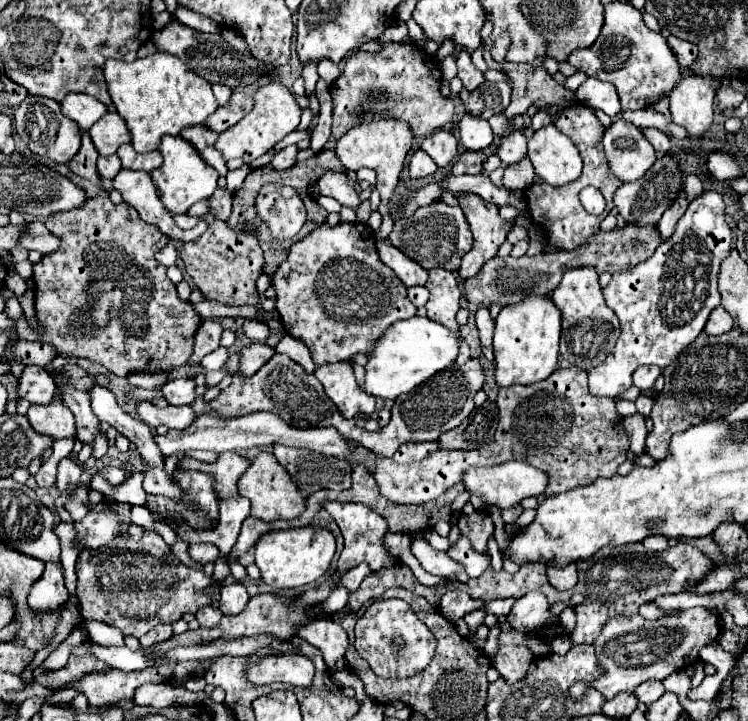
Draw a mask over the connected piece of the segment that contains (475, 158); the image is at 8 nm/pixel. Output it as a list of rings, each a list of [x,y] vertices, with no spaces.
[[[494,138],[494,142],[490,144],[490,148],[482,150],[482,152],[470,152],[466,150],[464,154],[460,154],[460,158],[454,162],[452,166],[452,174],[480,174],[482,172],[482,162],[484,158],[488,158],[490,154],[496,152],[496,146],[498,146],[498,140],[500,138]]]

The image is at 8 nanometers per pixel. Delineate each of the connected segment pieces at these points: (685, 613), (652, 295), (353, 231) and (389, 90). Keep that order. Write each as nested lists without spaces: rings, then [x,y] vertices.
[[[690,608],[658,620],[644,620],[640,614],[632,618],[612,618],[594,642],[598,660],[604,668],[604,676],[596,680],[594,686],[608,700],[620,692],[634,692],[634,688],[646,680],[662,680],[686,668],[686,664],[696,662],[698,652],[716,642],[720,632],[720,618],[708,608]]]
[[[708,190],[690,202],[672,238],[660,244],[650,260],[634,266],[632,270],[612,276],[612,282],[604,288],[604,296],[606,296],[606,304],[620,318],[622,334],[616,342],[614,352],[606,358],[606,362],[588,370],[590,394],[608,396],[608,398],[616,398],[624,394],[632,386],[632,372],[638,366],[658,364],[660,368],[666,368],[690,342],[696,340],[696,336],[704,330],[704,324],[710,312],[716,306],[720,306],[722,296],[718,292],[718,270],[720,270],[722,258],[726,258],[726,254],[732,248],[730,242],[732,242],[732,232],[726,222],[724,200],[716,190]]]
[[[320,224],[302,242],[292,244],[288,258],[272,278],[272,286],[276,290],[276,310],[284,322],[284,330],[308,346],[318,366],[352,360],[356,354],[370,354],[378,336],[382,336],[390,324],[416,314],[416,306],[406,296],[406,286],[378,258],[374,230],[364,224]]]
[[[382,42],[382,50],[376,54],[354,52],[346,58],[344,72],[336,82],[332,82],[332,106],[334,122],[332,136],[340,138],[356,120],[380,120],[394,116],[404,120],[414,136],[428,136],[438,128],[444,128],[452,122],[454,100],[442,96],[440,92],[440,62],[434,56],[426,56],[420,46],[400,44],[400,42]]]

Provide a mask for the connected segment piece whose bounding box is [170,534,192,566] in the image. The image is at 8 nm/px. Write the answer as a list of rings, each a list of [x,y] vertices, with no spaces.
[[[178,534],[176,536],[176,544],[174,546],[170,546],[170,550],[172,550],[172,554],[182,562],[182,564],[186,564],[186,566],[190,566],[192,564],[192,560],[190,560],[190,556],[188,556],[188,542]]]

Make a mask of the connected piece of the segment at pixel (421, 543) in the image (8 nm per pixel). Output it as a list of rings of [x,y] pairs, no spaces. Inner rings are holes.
[[[424,538],[412,540],[412,554],[418,558],[422,568],[430,574],[442,576],[442,578],[454,578],[456,574],[464,574],[464,566],[456,560],[452,560],[446,552],[434,550]]]

